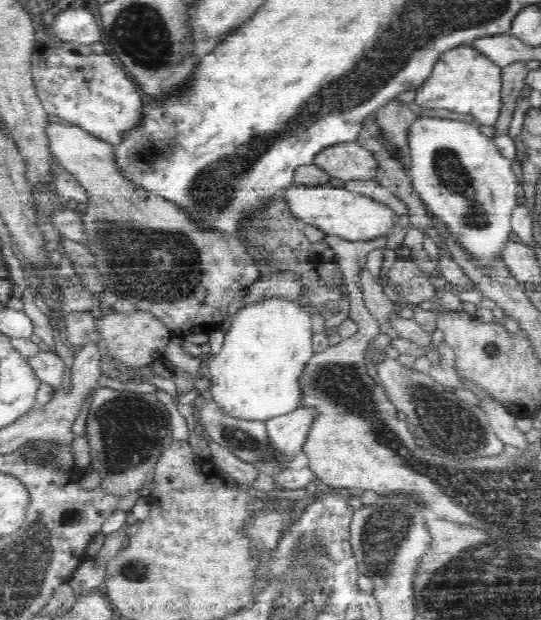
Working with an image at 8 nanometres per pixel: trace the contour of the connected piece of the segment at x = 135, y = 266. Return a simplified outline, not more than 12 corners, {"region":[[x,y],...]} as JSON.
{"region":[[45,128],[87,192],[104,290],[176,337],[260,279],[237,236],[137,188],[114,146]]}

